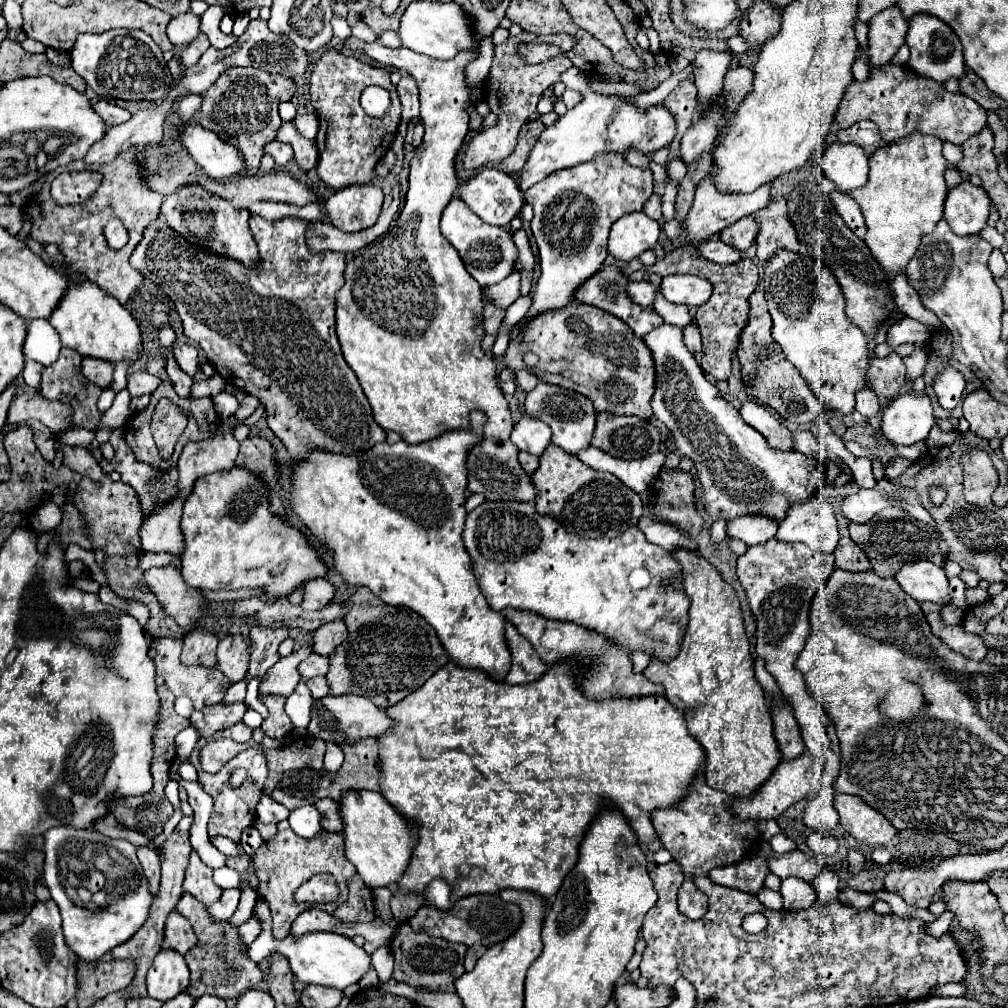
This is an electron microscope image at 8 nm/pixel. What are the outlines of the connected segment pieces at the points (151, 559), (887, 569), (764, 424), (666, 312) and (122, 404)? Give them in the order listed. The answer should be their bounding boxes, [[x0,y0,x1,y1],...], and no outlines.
[[140,552,181,571],[848,508,944,578],[740,404,792,450],[652,294,692,328],[96,390,130,430]]

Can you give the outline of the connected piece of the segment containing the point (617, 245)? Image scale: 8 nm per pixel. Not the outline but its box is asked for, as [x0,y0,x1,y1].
[608,212,660,262]

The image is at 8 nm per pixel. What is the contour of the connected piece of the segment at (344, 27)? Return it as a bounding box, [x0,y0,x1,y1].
[332,16,350,44]

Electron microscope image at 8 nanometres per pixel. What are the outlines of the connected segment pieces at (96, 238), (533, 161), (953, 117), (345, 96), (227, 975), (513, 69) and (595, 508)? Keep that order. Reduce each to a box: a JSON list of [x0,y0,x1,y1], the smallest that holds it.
[[28,152,164,304],[518,66,676,192],[836,66,986,144],[310,50,402,190],[174,892,262,998],[462,31,576,170],[532,444,644,538]]

